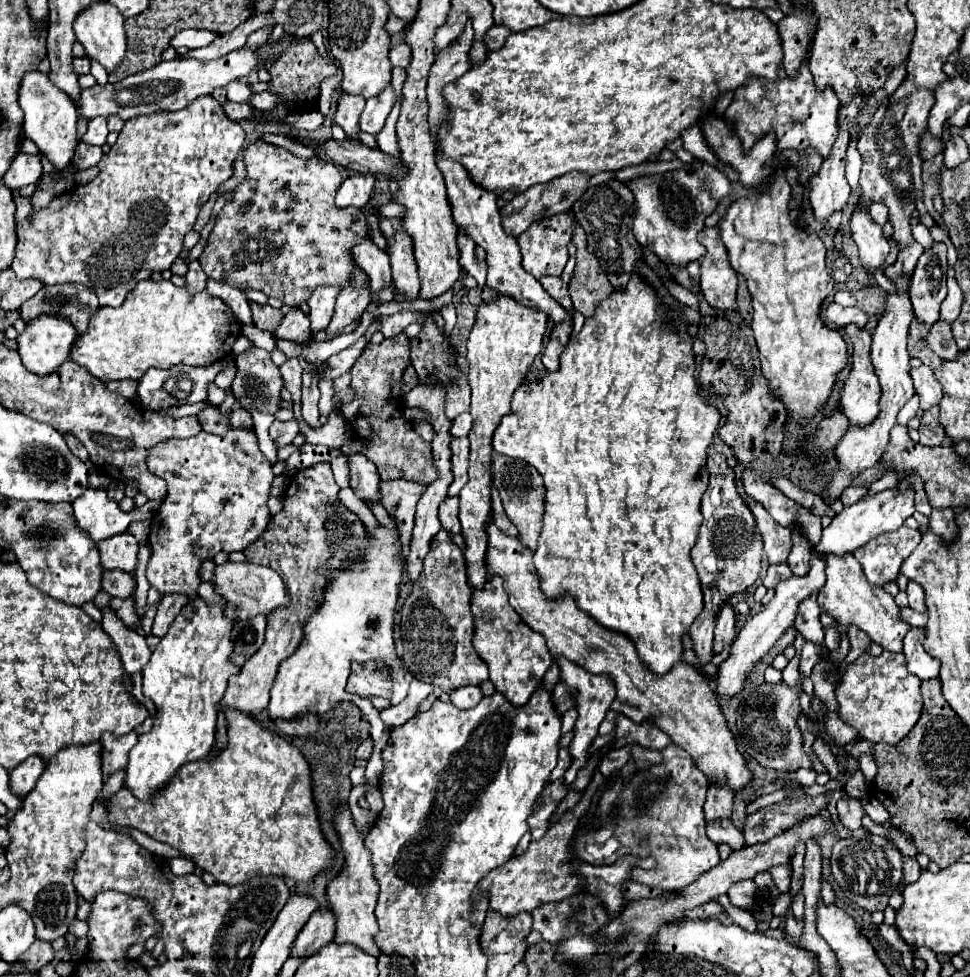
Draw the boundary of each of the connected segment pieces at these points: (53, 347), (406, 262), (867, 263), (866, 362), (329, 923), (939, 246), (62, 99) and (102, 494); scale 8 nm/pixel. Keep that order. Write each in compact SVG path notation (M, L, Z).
M42 314L40 318L34 318L32 322L26 324L24 332L18 334L18 338L16 338L22 364L38 376L48 376L52 372L56 372L58 366L68 360L68 354L70 354L70 348L72 348L72 342L76 340L76 336L78 336L76 328L66 318L60 318L56 314Z
M378 218L380 228L388 240L388 254L392 260L392 280L398 290L396 300L416 300L420 292L418 266L412 250L412 238L402 230L400 220Z
M854 206L848 228L850 228L852 240L858 246L862 266L866 268L868 276L874 276L890 252L890 246L882 234L882 228L870 218L868 206Z
M854 324L848 325L846 334L854 344L854 356L852 356L854 362L852 362L850 376L848 376L848 380L844 384L844 390L842 390L842 412L848 418L850 426L868 426L880 414L880 406L878 406L880 384L878 384L878 378L874 374L874 366L870 362L870 342L872 342L872 338L864 328L858 328Z
M320 908L316 910L306 926L300 930L298 938L294 940L292 946L292 956L312 956L316 954L322 946L332 942L332 934L336 932L336 918L332 918L330 908Z
M934 242L934 246L920 256L914 268L910 298L922 326L930 328L940 318L940 304L948 292L946 266L946 246L942 242Z
M28 72L20 84L20 108L24 110L24 136L30 138L40 154L44 154L56 170L64 170L70 166L74 150L78 146L78 134L76 134L76 122L78 122L78 112L74 102L60 90L56 88L50 78L42 72Z
M88 488L76 502L72 502L78 526L92 538L104 540L128 530L137 520L152 520L161 502L149 500L144 506L122 512L114 500L108 498L104 488Z

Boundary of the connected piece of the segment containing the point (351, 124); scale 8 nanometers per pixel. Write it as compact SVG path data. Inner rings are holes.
M340 92L340 96L338 96L338 110L336 110L334 120L346 132L346 136L352 140L356 140L356 136L360 132L358 122L360 122L360 114L364 110L364 104L366 104L366 100L356 98L354 94Z

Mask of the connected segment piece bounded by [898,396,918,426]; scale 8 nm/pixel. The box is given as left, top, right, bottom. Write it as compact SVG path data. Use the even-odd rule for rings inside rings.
M914 396L914 398L900 410L900 414L898 414L898 424L906 426L906 422L908 422L912 416L916 416L916 410L918 410L918 396Z

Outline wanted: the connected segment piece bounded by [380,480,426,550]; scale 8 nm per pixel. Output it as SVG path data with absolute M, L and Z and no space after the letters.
M380 480L380 504L400 526L400 540L404 544L404 550L410 548L414 512L424 488L424 484L408 480Z

